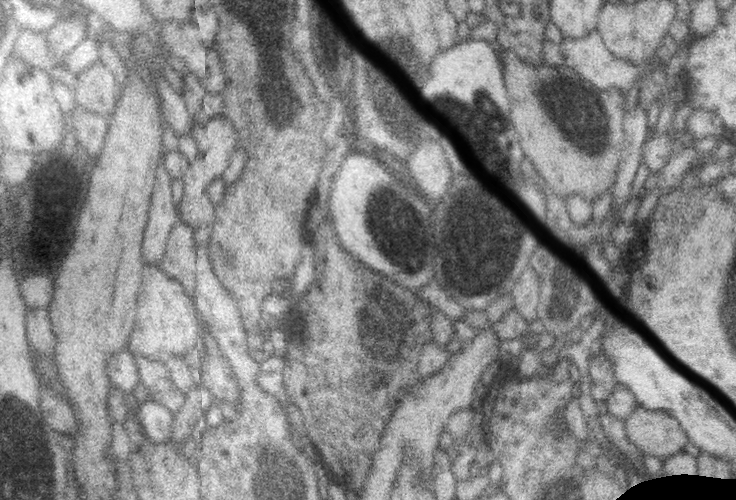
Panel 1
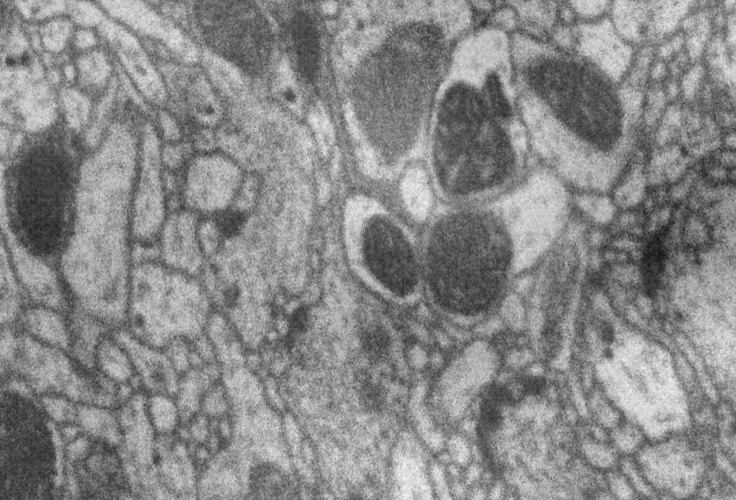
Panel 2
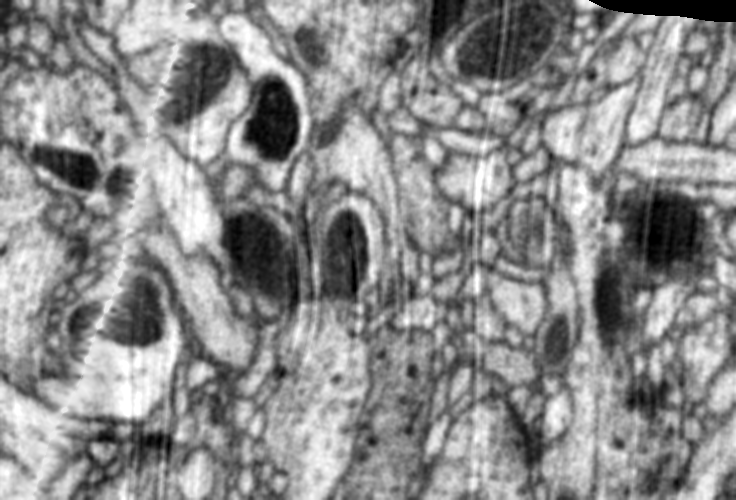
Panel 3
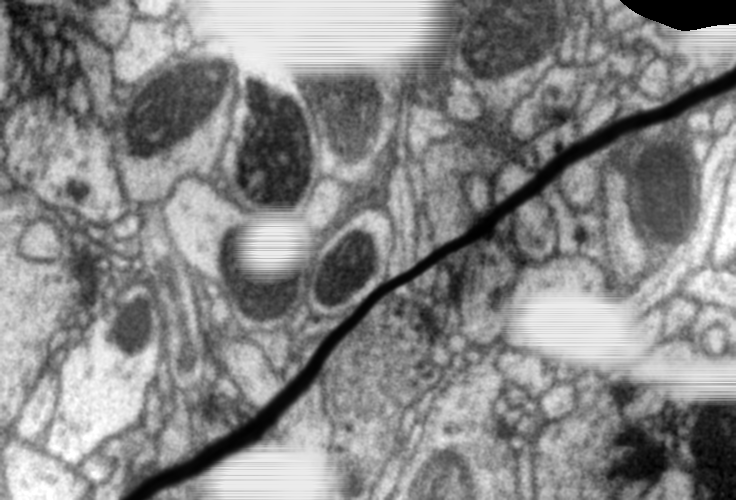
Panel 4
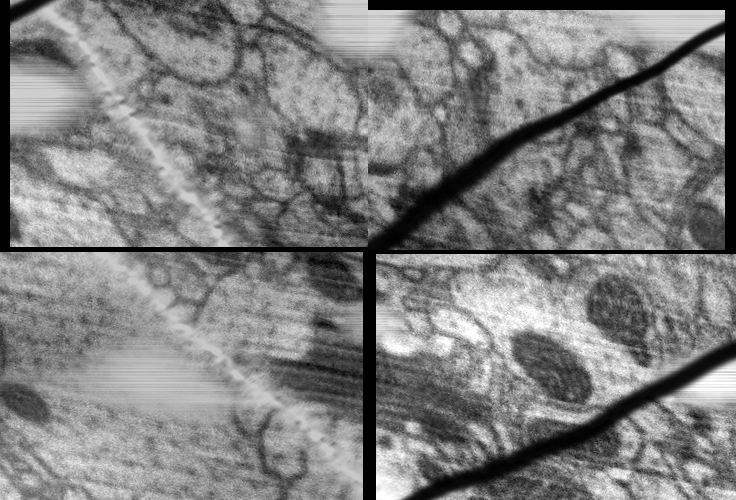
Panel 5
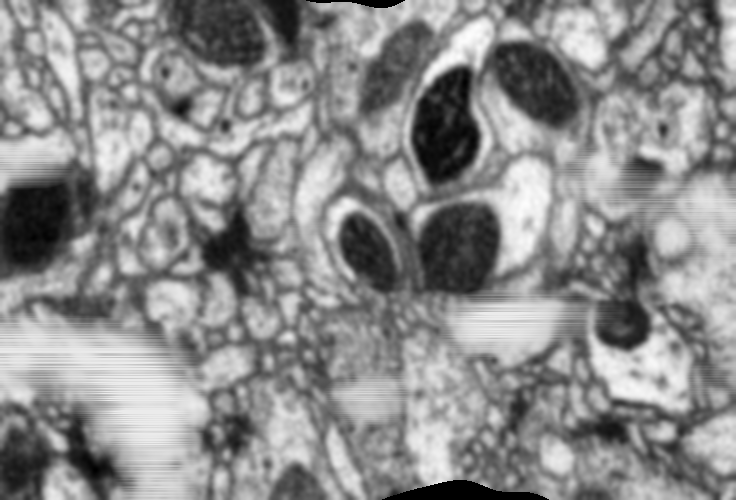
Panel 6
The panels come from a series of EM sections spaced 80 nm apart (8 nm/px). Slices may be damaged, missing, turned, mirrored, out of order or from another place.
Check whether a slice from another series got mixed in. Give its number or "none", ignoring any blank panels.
5

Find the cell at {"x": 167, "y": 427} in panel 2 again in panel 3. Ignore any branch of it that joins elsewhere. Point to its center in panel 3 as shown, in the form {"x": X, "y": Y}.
{"x": 558, "y": 412}

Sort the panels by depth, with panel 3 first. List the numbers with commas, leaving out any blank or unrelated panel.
3, 6, 4, 2, 1

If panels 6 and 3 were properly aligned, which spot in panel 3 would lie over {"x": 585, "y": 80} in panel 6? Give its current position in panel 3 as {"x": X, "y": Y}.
{"x": 135, "y": 74}

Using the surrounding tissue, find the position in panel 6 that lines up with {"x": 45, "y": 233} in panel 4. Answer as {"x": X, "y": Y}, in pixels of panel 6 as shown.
{"x": 667, "y": 227}

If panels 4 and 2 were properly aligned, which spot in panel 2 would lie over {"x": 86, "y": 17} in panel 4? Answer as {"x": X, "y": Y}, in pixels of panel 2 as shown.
{"x": 655, "y": 14}

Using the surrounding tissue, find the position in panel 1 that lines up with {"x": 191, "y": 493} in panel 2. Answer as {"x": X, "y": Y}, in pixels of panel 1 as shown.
{"x": 194, "y": 498}

